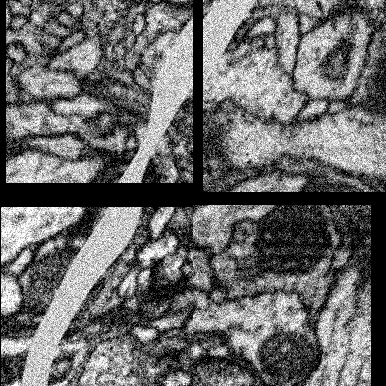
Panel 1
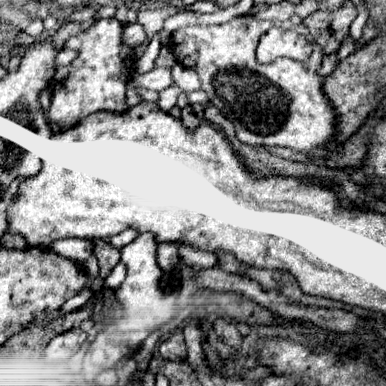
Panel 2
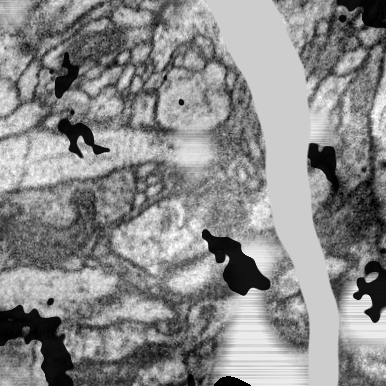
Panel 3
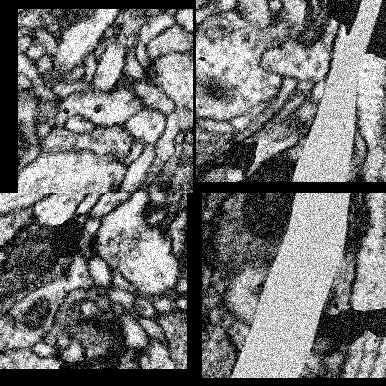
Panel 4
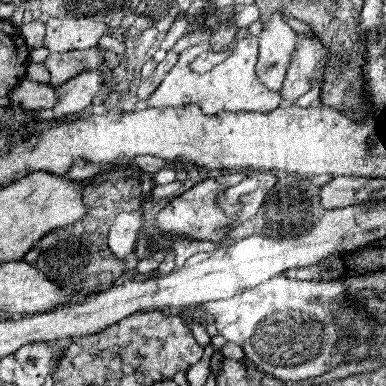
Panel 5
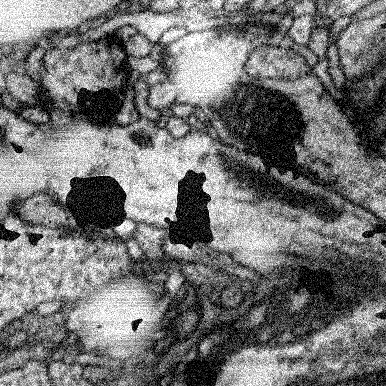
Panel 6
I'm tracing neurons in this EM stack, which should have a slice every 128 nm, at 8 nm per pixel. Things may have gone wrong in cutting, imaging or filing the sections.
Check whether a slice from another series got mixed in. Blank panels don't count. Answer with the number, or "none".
none

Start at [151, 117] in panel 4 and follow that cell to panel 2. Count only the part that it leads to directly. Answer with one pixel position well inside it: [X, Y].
[185, 79]

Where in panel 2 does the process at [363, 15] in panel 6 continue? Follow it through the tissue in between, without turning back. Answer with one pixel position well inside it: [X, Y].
[329, 29]

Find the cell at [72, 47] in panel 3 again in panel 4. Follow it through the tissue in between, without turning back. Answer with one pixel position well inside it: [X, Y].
[43, 37]

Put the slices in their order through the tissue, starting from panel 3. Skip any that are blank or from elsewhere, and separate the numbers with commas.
3, 5, 1, 4, 2, 6

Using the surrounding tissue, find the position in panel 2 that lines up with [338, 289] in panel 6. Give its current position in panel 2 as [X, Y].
[332, 302]

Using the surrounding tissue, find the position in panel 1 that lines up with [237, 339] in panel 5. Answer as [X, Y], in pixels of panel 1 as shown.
[238, 358]

